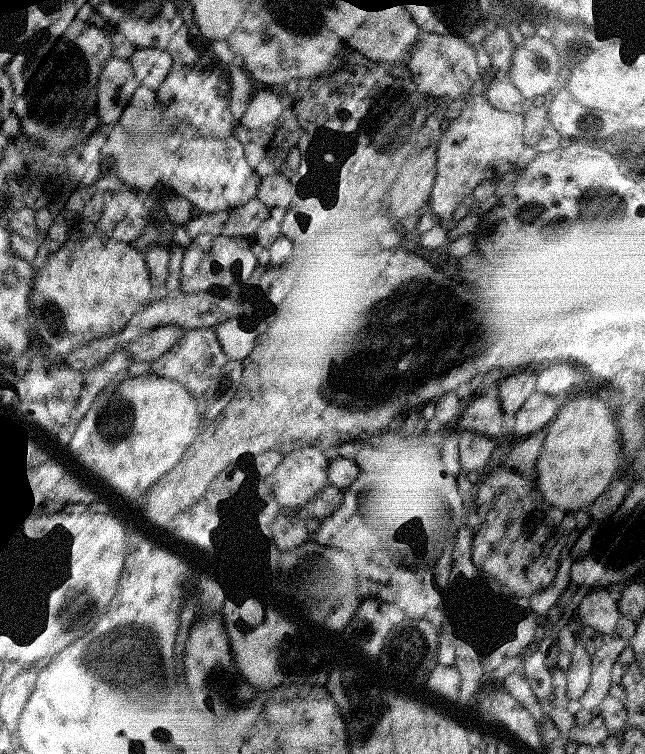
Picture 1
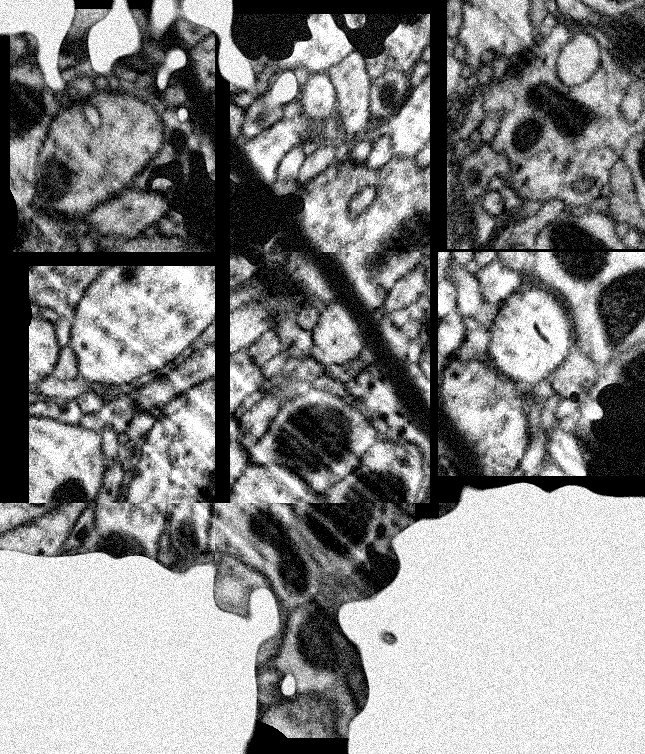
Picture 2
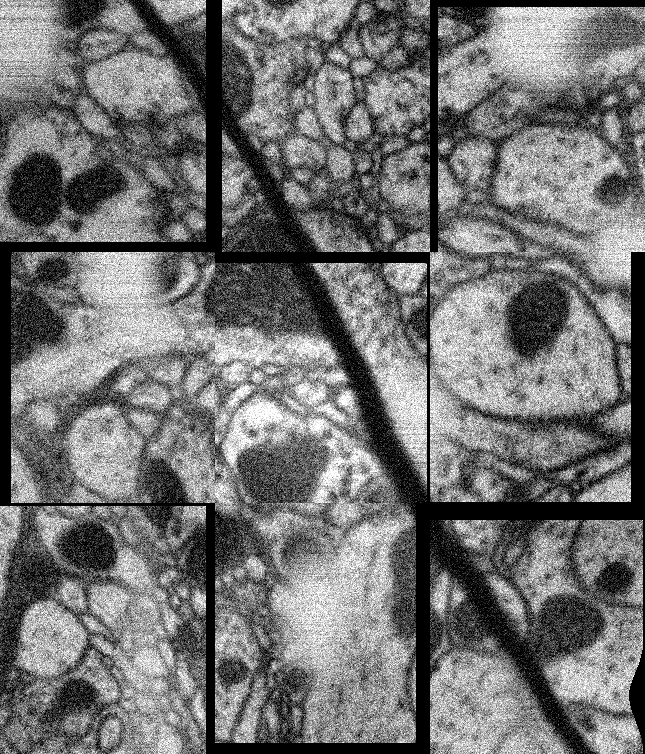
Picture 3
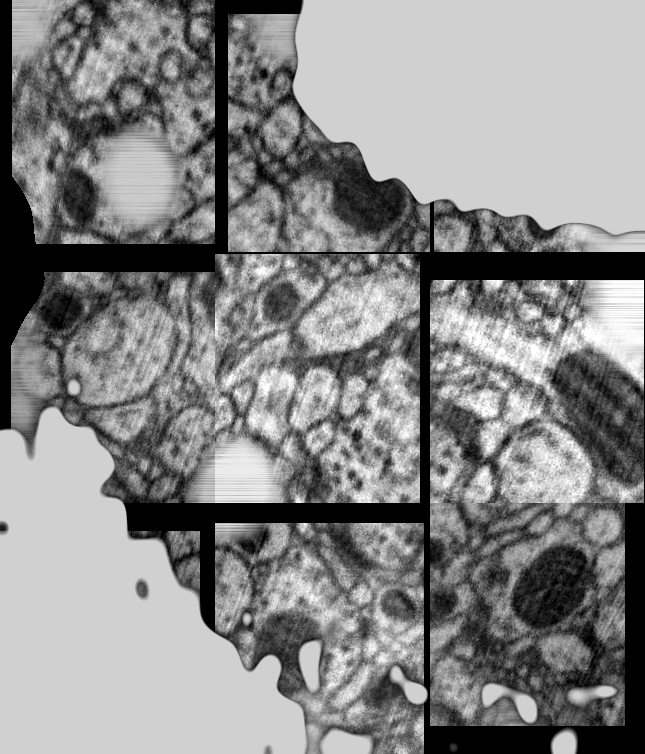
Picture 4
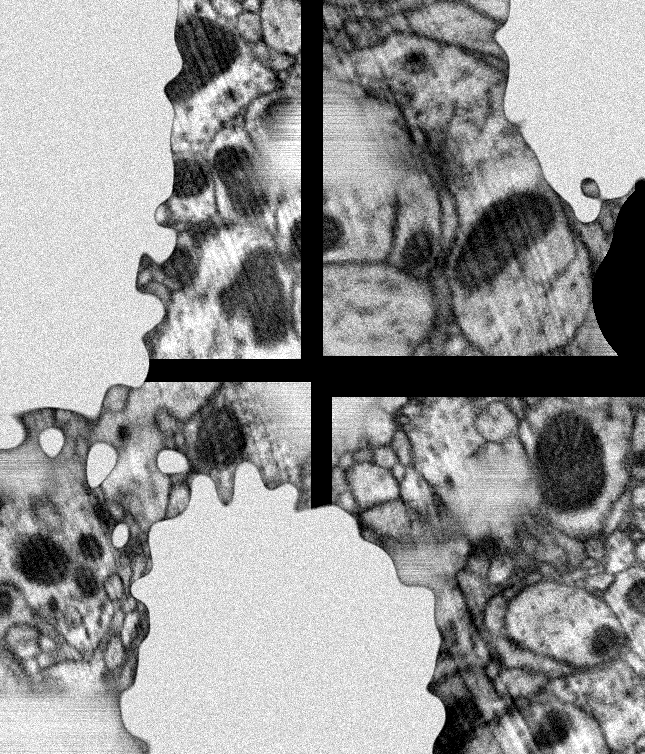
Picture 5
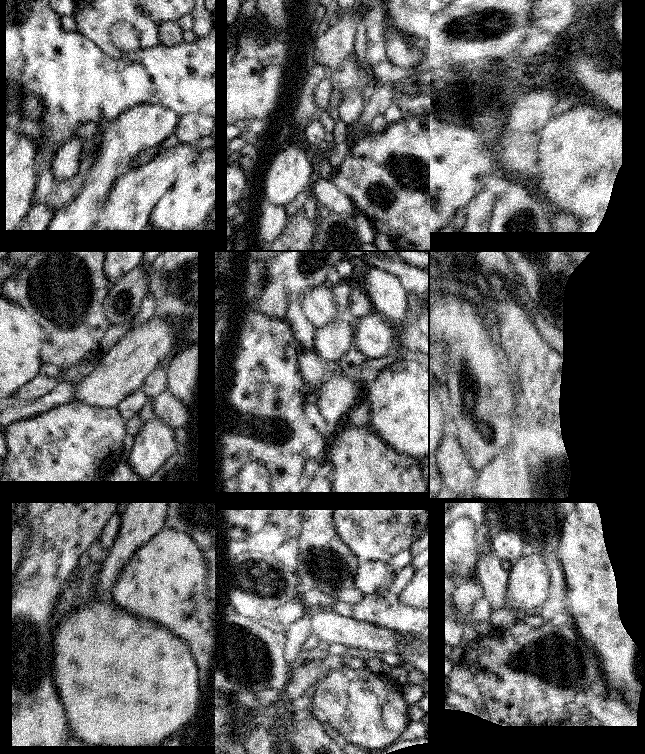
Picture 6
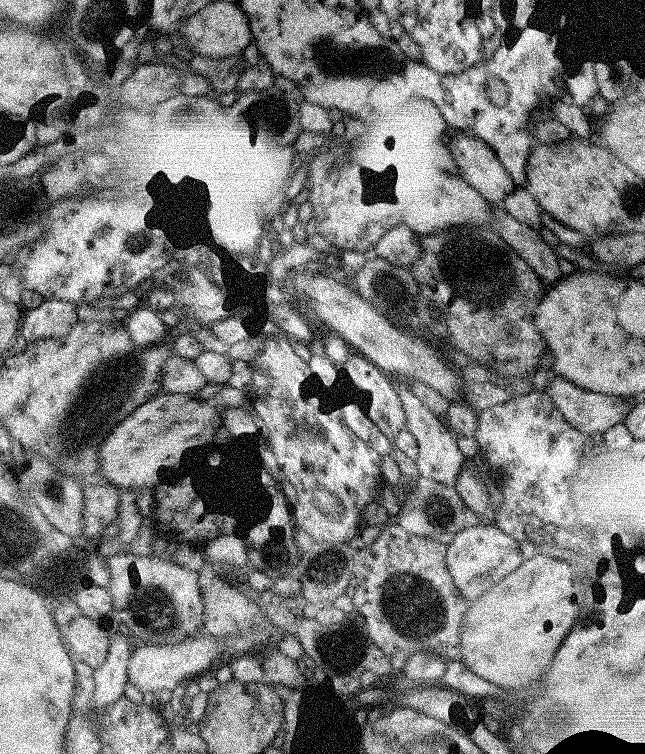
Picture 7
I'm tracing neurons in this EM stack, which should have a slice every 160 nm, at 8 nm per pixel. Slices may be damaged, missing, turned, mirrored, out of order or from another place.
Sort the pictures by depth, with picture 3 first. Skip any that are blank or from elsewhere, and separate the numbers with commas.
3, 1, 5, 2, 6, 7, 4

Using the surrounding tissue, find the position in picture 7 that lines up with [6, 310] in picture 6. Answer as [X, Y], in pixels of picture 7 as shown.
[555, 291]

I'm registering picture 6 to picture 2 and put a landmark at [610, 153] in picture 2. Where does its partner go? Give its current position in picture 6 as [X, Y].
[453, 196]

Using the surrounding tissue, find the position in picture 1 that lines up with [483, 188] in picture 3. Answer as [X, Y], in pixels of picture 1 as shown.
[164, 280]

